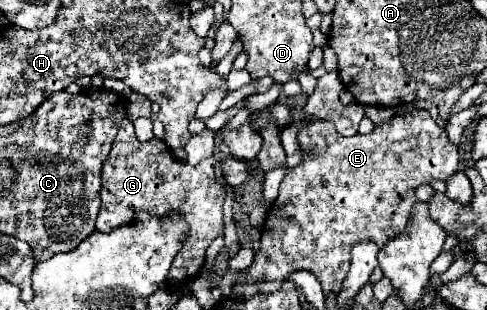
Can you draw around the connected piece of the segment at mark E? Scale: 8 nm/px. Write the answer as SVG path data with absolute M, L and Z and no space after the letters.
M414 102L412 105L427 112L410 112L390 118L390 138L366 138L366 134L346 138L326 120L314 120L304 126L310 130L298 132L300 148L304 148L304 160L292 168L280 184L280 194L262 226L260 248L254 262L238 274L238 280L234 280L236 284L254 282L260 294L270 294L286 282L288 274L296 270L312 270L324 292L338 292L350 270L350 252L358 242L370 240L382 248L406 228L410 210L416 202L416 188L420 184L430 184L430 180L448 180L458 170L460 162L458 148L446 140L444 128L434 122L438 118L436 105L431 102Z

